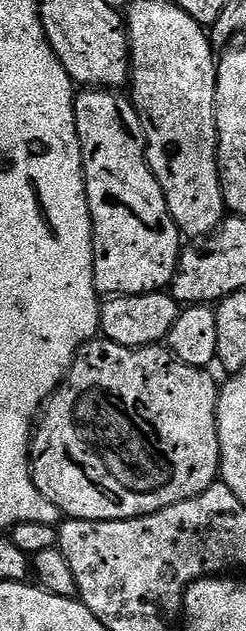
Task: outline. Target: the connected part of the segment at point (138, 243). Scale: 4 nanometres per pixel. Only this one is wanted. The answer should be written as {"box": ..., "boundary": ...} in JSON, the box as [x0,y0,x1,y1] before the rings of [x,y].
{"box":[74,88,183,296],"boundary":[[[85,88],[74,97],[75,124],[81,145],[87,204],[93,221],[93,283],[101,296],[156,294],[164,291],[177,275],[183,235],[170,216],[163,188],[145,158],[145,130],[132,101],[109,88]]]}

